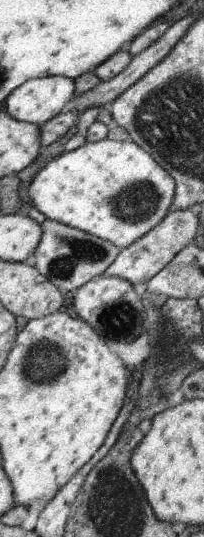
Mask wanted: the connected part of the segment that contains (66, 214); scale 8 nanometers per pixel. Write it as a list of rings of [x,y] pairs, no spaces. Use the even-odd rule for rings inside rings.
[[[130,138],[125,141],[115,141],[112,139],[102,139],[95,143],[84,143],[76,150],[68,153],[62,153],[56,159],[48,162],[40,172],[38,172],[30,182],[28,186],[28,194],[32,198],[32,204],[34,208],[41,212],[46,219],[58,221],[59,223],[65,224],[66,226],[90,233],[95,237],[101,238],[102,240],[111,242],[118,248],[126,248],[130,246],[132,242],[138,240],[141,236],[144,236],[151,228],[154,228],[167,214],[167,208],[171,204],[173,194],[175,193],[175,182],[168,174],[167,170],[164,170],[157,162],[152,160],[152,155],[145,153],[135,142],[132,142]]]

